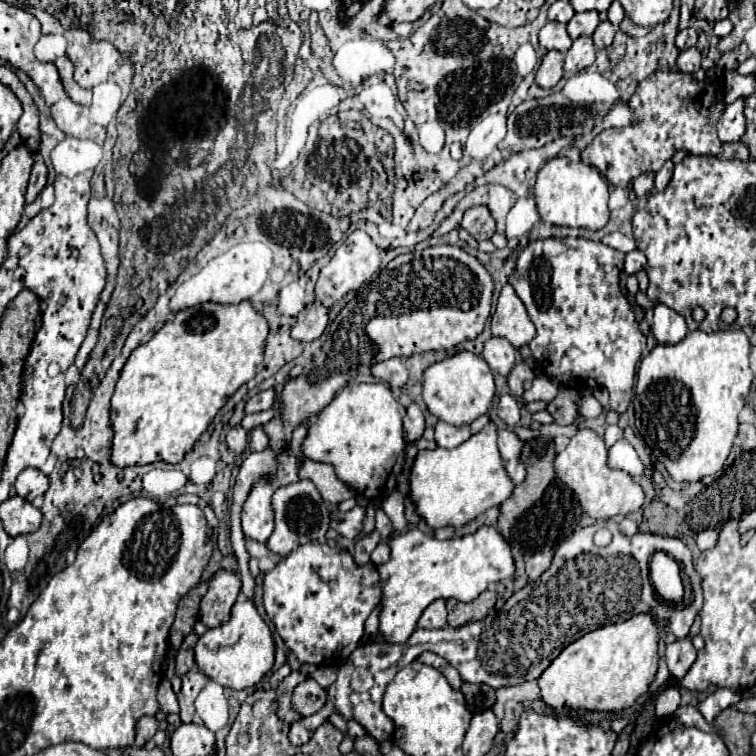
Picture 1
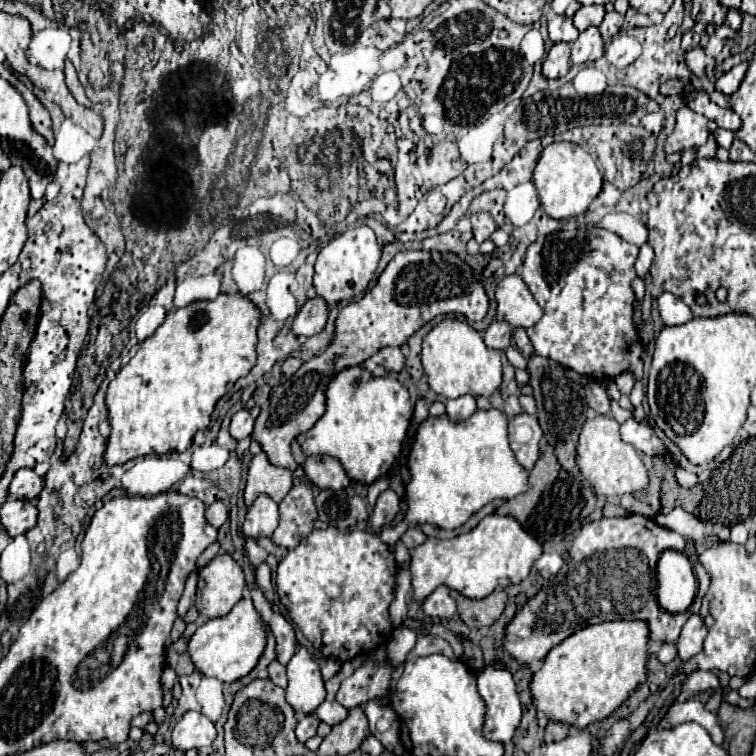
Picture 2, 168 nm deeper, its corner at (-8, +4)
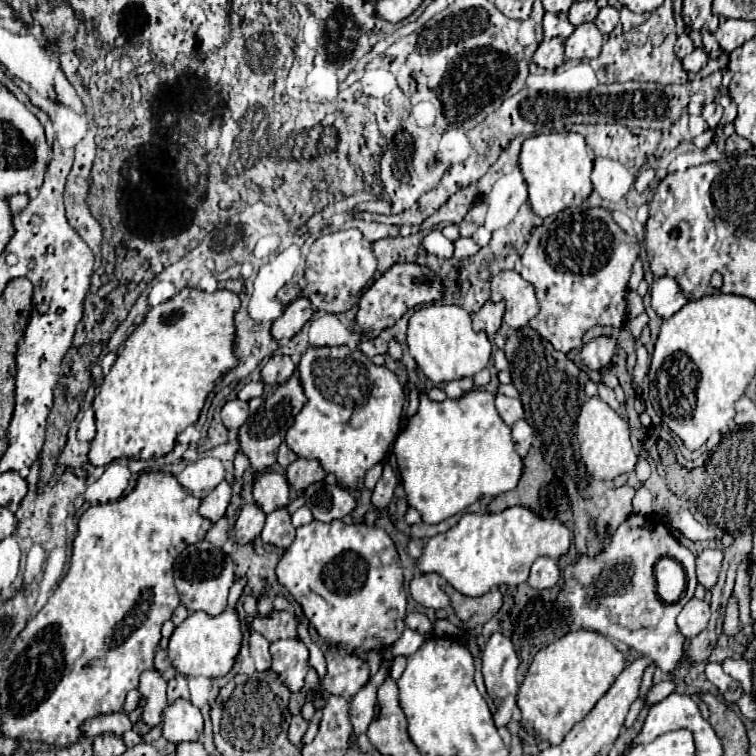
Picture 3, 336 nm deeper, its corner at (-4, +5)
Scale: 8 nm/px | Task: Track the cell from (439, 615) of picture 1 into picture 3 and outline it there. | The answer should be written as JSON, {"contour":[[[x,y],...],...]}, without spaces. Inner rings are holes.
{"contour":[[[417,573],[415,579],[411,581],[411,597],[427,609],[445,609],[451,605],[451,599],[447,597],[447,593],[441,589],[441,577],[437,573],[429,573],[429,575],[421,575]]]}

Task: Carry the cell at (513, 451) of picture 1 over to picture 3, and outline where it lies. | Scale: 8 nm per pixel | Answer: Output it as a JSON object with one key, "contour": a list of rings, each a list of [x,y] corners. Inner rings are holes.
{"contour":[[[519,419],[511,429],[513,429],[511,431],[511,437],[513,437],[513,443],[515,443],[515,451],[523,459],[529,453],[529,449],[531,449],[533,429],[529,427],[529,423],[525,419]]]}

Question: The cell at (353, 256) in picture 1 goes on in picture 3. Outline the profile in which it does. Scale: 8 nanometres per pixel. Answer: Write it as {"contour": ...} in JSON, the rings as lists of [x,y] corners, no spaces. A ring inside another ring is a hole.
{"contour":[[[347,229],[347,231],[337,231],[319,237],[307,255],[307,287],[303,293],[309,293],[309,299],[313,307],[319,311],[327,313],[341,313],[351,309],[357,299],[361,297],[363,289],[369,285],[377,269],[377,259],[371,247],[363,245],[363,235],[359,229]]]}

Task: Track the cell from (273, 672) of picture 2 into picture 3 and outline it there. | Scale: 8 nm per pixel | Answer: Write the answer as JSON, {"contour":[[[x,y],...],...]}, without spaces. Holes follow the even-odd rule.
{"contour":[[[251,633],[251,639],[249,639],[249,647],[251,647],[251,657],[255,661],[255,667],[257,671],[269,671],[271,669],[271,653],[269,653],[269,641],[259,635],[259,633]]]}

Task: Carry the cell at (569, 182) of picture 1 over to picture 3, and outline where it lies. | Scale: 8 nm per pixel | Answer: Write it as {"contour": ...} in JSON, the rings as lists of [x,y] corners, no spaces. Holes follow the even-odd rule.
{"contour":[[[553,133],[525,139],[519,155],[519,167],[529,187],[529,205],[543,219],[565,209],[579,207],[591,195],[593,159],[589,157],[585,139],[579,133]]]}

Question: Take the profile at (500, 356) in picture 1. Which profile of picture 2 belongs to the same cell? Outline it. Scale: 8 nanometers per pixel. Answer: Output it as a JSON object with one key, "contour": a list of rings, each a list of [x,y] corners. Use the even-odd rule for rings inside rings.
{"contour":[[[493,320],[489,328],[483,332],[483,340],[487,348],[495,348],[495,350],[507,350],[507,346],[511,344],[511,336],[513,336],[511,326],[499,320]]]}

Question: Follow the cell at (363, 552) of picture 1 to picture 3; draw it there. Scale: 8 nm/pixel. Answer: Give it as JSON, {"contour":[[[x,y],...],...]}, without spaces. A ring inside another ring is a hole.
{"contour":[[[385,463],[385,467],[383,467],[383,475],[381,475],[377,487],[373,489],[371,503],[373,503],[377,509],[385,509],[385,507],[391,503],[391,499],[393,499],[393,491],[395,491],[395,487],[397,487],[397,475],[393,473],[391,465]]]}

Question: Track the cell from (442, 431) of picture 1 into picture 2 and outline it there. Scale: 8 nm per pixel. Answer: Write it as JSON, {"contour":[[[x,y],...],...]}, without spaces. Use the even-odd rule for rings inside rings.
{"contour":[[[463,394],[455,400],[447,400],[447,416],[451,416],[451,420],[467,420],[467,416],[471,416],[477,410],[475,404],[475,396],[471,394]]]}

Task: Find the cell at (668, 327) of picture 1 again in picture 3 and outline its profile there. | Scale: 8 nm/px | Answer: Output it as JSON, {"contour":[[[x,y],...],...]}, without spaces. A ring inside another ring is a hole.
{"contour":[[[661,277],[651,287],[651,307],[663,319],[675,315],[687,303],[679,285],[671,277]]]}

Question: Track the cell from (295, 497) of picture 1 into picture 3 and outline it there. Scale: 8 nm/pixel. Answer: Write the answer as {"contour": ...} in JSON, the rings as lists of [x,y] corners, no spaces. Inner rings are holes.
{"contour":[[[279,507],[267,515],[267,523],[261,533],[263,543],[271,543],[275,547],[287,549],[295,539],[295,527],[291,525],[291,513],[287,507]]]}

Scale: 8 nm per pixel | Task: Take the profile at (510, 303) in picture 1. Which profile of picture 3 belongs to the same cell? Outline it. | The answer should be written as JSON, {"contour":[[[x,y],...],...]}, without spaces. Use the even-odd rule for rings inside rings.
{"contour":[[[501,271],[491,279],[491,301],[505,303],[507,311],[503,321],[515,329],[525,327],[539,313],[533,285],[517,271]]]}

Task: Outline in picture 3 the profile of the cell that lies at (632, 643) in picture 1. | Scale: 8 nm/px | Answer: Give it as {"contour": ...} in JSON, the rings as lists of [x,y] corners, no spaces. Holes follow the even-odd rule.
{"contour":[[[587,629],[569,631],[555,643],[541,649],[531,661],[517,695],[523,727],[551,745],[561,743],[573,725],[579,723],[609,691],[625,667],[625,653],[605,635]]]}

